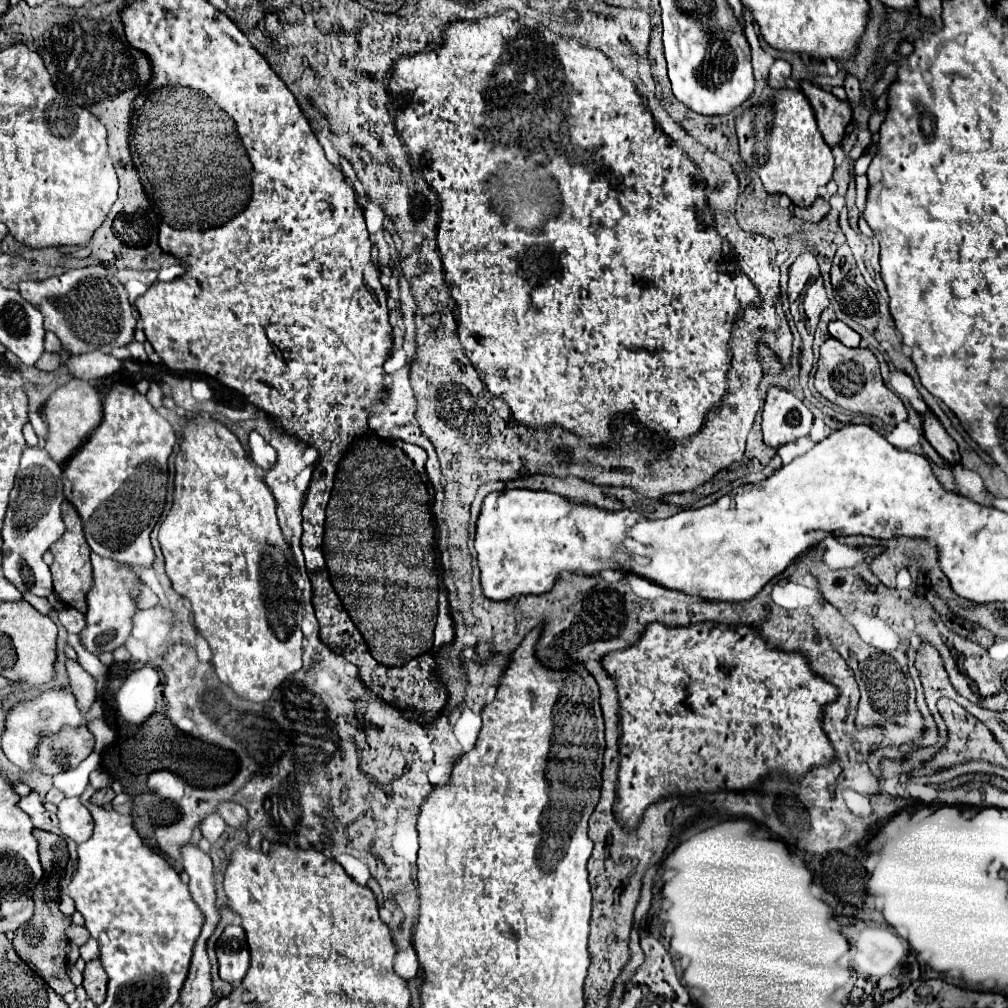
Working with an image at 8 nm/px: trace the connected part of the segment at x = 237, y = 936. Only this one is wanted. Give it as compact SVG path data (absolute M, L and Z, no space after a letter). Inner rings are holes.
M230 924L216 946L220 978L226 982L240 982L250 968L250 952L242 926Z

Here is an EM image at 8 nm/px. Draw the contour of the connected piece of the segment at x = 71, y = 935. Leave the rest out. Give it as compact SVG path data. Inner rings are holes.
M68 926L68 932L66 932L66 936L68 936L68 940L70 942L74 942L74 944L78 944L78 946L82 946L88 938L90 938L90 932L84 928L84 926Z

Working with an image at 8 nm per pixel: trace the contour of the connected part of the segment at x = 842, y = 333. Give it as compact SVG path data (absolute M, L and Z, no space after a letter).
M840 320L830 322L828 324L828 332L830 332L832 338L836 338L838 342L842 342L844 346L850 346L850 348L856 348L858 342L860 342L860 336L852 328L848 328L844 322L840 322Z

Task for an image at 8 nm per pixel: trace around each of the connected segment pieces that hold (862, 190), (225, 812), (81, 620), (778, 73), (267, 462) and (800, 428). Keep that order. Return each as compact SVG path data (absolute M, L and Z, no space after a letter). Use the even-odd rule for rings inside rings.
M856 176L856 206L858 206L858 210L864 210L866 194L868 194L868 178Z
M222 802L218 806L218 814L224 818L224 822L232 828L240 828L242 824L248 822L248 812L240 806L240 804L234 804L234 802Z
M62 608L58 612L58 618L62 622L62 626L70 632L70 634L80 634L84 630L84 624L86 624L86 616L82 612L78 612L76 608Z
M776 60L768 70L768 84L772 88L784 88L790 78L790 64L786 60Z
M250 432L248 444L250 444L250 456L256 462L256 466L260 466L262 470L270 470L276 462L276 450L258 432Z
M772 386L768 390L762 412L762 438L766 446L780 448L808 436L812 422L814 414L800 398L784 388Z

